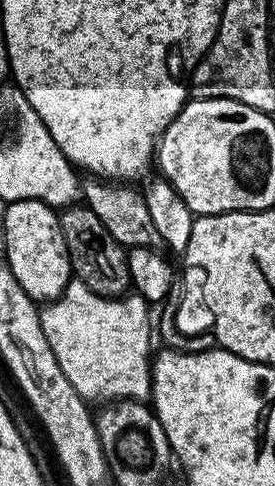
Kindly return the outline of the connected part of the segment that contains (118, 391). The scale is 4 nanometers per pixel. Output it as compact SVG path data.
M77 280L69 283L62 298L48 302L40 309L41 328L45 332L45 340L49 340L49 348L53 348L53 356L57 356L57 364L61 364L61 372L65 372L69 384L73 384L76 392L88 403L111 404L116 400L150 399L153 318L151 320L147 315L147 310L149 310L149 303L144 298L97 296Z

